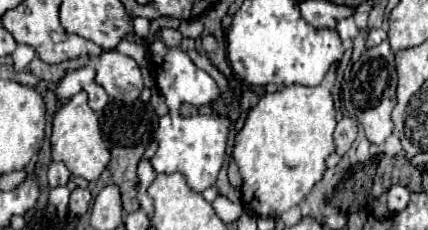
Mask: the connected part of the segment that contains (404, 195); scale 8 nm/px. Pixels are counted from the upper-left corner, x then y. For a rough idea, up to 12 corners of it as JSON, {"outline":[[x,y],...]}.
{"outline":[[402,185],[388,191],[388,209],[400,213],[408,207],[410,191]]}

